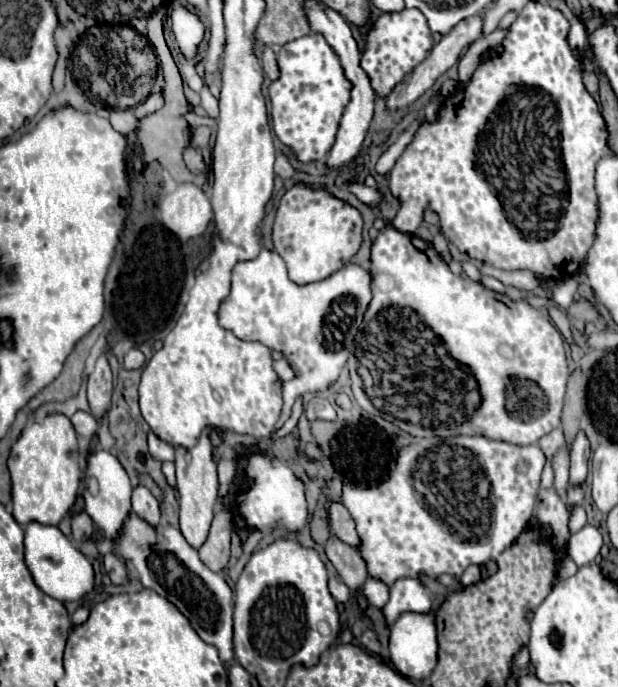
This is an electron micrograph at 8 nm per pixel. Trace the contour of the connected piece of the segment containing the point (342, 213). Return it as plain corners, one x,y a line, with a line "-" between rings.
294,186
288,190
278,206
272,242
282,256
292,282
304,286
326,280
332,272
344,268
362,244
362,216
356,208
330,196
326,190
310,190

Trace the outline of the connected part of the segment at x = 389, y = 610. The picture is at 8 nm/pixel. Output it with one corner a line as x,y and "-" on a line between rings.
400,578
390,586
390,600
384,606
388,624
394,624
402,612
430,612
432,598
418,578

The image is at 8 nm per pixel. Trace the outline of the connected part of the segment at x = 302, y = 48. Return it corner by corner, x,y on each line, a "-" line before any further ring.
316,32
284,44
278,52
278,68
278,80
272,80
268,86
274,134
300,162
324,160
334,144
344,108
350,102
350,82
342,72
340,60
324,36

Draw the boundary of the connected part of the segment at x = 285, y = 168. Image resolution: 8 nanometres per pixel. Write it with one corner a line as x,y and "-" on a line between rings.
276,156
274,172
276,172
276,176
282,178
282,180
288,180
288,178
294,176
294,170
292,170
292,166
290,166
290,162
288,162
286,156

